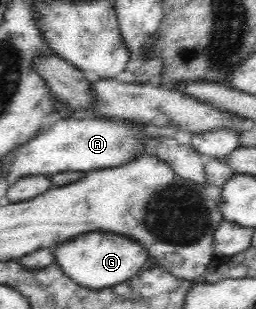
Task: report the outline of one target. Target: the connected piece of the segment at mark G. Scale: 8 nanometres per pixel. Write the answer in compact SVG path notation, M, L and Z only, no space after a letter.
M91 232L75 237L54 251L56 264L79 286L91 290L115 287L135 277L149 265L147 250L133 238L109 232Z

